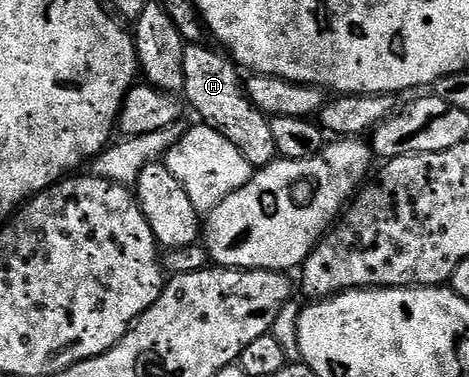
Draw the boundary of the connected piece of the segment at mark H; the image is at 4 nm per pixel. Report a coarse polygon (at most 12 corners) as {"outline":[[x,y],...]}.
{"outline":[[185,46],[184,103],[251,167],[278,159],[238,65]]}

